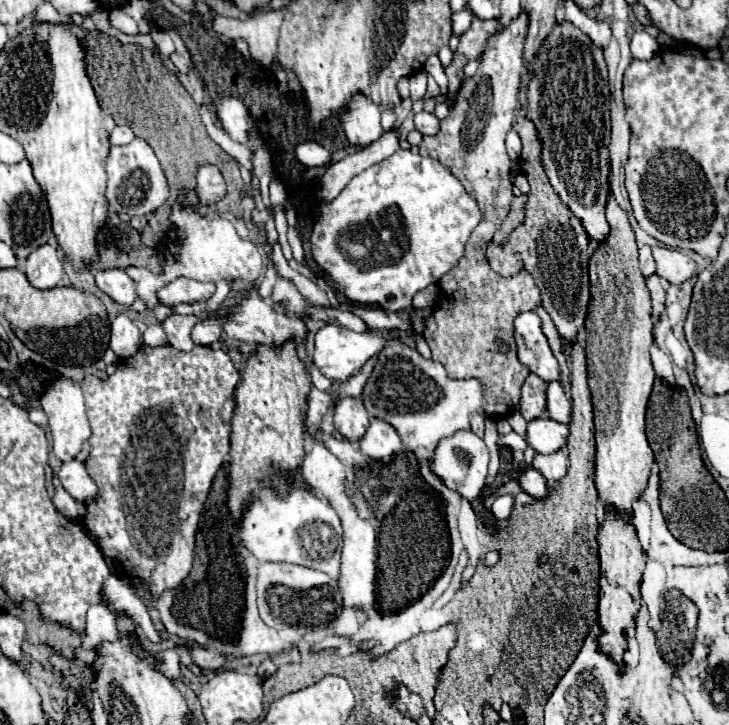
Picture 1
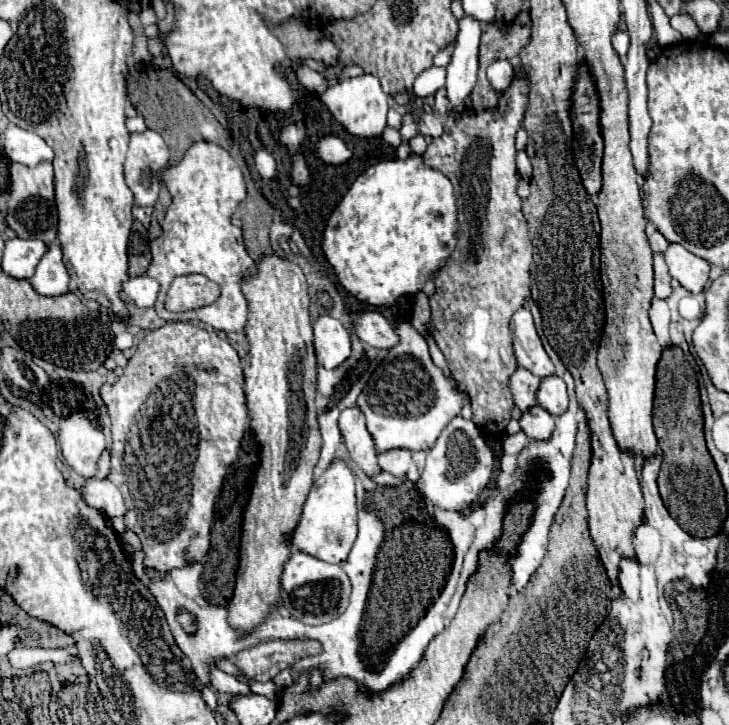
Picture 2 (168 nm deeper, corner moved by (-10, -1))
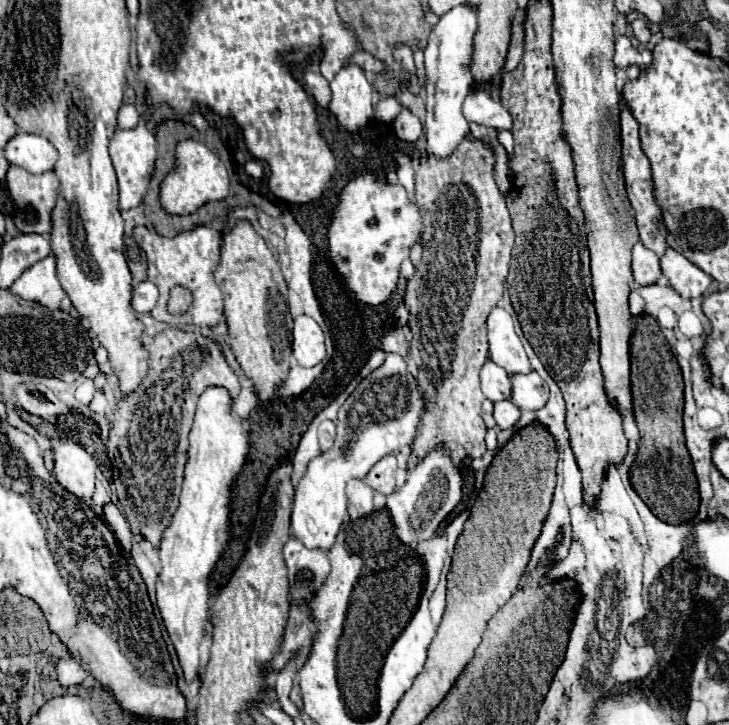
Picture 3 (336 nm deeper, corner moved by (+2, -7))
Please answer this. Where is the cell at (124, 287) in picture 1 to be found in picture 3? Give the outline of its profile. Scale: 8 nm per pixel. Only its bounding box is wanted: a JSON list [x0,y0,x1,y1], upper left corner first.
[132,281,158,313]

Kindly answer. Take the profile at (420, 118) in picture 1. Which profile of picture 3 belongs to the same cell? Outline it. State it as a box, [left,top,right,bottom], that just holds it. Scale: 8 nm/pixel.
[394,109,422,143]

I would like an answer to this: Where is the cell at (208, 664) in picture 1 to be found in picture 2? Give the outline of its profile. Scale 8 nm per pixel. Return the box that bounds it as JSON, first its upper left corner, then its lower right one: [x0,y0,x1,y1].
[236,639,322,681]

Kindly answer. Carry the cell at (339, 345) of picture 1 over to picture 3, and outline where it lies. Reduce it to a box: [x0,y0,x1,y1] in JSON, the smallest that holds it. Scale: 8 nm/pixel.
[292,315,326,367]

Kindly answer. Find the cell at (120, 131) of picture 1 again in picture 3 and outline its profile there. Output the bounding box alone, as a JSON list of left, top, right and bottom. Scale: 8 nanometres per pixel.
[118,105,140,129]

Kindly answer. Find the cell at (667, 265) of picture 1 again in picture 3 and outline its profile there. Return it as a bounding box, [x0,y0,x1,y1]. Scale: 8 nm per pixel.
[660,249,710,299]

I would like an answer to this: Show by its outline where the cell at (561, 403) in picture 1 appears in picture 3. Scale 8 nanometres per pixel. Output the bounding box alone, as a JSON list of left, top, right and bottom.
[512,371,548,411]

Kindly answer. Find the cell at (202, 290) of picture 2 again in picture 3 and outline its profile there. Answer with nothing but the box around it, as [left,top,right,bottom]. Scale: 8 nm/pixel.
[166,287,192,315]

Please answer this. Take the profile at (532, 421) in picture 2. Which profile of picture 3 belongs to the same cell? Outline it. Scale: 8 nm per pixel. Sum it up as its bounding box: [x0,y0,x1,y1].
[494,401,520,429]

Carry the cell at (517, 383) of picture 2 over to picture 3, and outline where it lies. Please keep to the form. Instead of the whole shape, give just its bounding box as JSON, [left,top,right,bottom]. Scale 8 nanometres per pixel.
[480,361,512,403]

